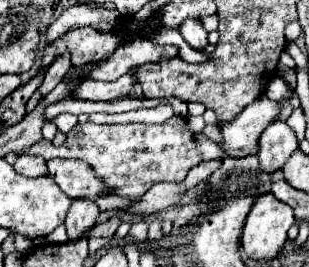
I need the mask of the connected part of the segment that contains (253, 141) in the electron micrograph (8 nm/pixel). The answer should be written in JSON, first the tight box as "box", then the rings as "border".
{"box":[219,95,279,157],"border":[[[267,95],[255,99],[247,109],[235,115],[231,121],[219,123],[221,129],[221,149],[227,157],[245,157],[257,153],[257,141],[263,129],[279,113],[279,103],[271,101]]]}

